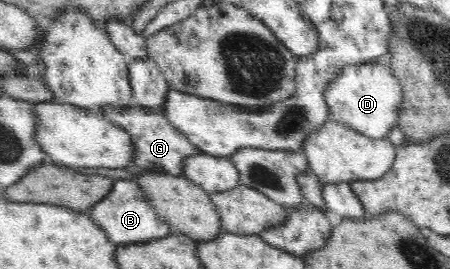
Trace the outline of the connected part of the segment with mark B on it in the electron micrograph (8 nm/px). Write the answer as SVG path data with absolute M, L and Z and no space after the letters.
M114 180L113 189L107 193L107 197L101 203L95 203L90 208L90 217L93 222L107 232L109 241L117 246L126 244L147 244L147 241L161 239L171 235L170 226L163 222L155 212L151 202L145 198L145 192L135 180Z

